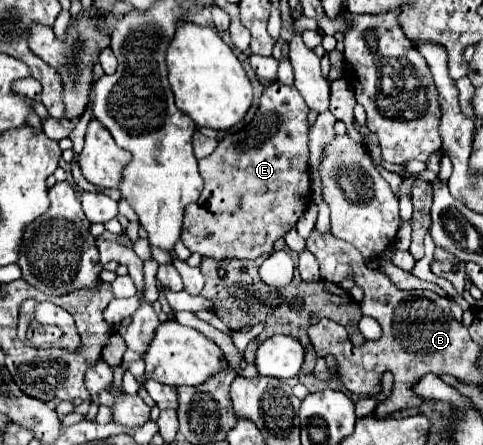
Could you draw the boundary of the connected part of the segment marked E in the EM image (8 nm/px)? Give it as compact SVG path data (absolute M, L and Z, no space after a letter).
M280 82L264 86L258 110L250 124L238 132L226 132L216 150L198 160L200 176L204 178L204 190L194 204L186 206L182 242L190 252L214 258L218 262L238 258L254 260L262 254L270 254L278 238L284 238L298 222L298 218L312 202L310 174L308 174L308 106L300 98L298 90Z

